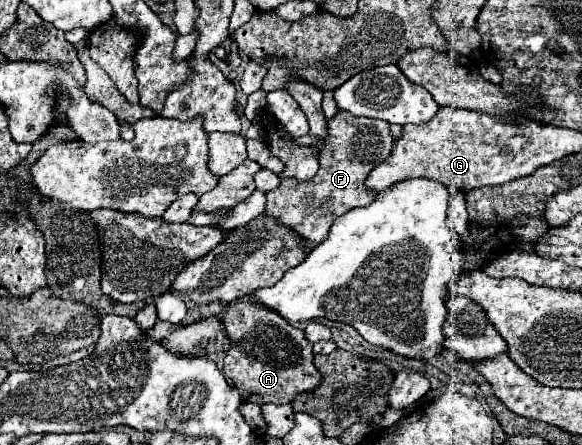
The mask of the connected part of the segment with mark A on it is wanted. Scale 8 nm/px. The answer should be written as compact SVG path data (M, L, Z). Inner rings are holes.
M249 301L223 303L221 321L225 325L231 349L225 357L225 377L239 389L243 401L251 403L291 403L295 395L311 391L321 383L313 365L313 345L301 329L291 327L281 315Z

